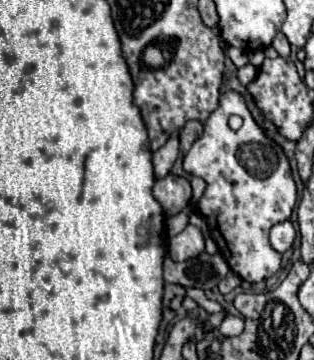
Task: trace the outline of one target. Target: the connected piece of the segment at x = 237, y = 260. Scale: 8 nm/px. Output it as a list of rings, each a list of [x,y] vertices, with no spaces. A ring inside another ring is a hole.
[[[227,90],[219,96],[219,108],[207,118],[207,122],[203,124],[205,132],[199,140],[195,140],[195,144],[191,146],[191,150],[187,152],[185,160],[183,160],[183,170],[199,176],[207,182],[207,188],[199,200],[199,214],[207,220],[207,226],[211,230],[211,236],[215,240],[215,244],[219,246],[219,252],[223,254],[223,258],[227,260],[227,264],[231,266],[231,270],[247,282],[263,282],[267,278],[271,278],[279,266],[281,266],[281,254],[275,252],[267,240],[269,230],[291,218],[291,212],[295,208],[297,202],[297,186],[295,180],[291,176],[291,166],[289,160],[283,152],[283,148],[279,144],[275,144],[265,130],[255,122],[255,118],[251,116],[245,98],[235,92],[235,90]],[[229,116],[241,116],[243,118],[243,126],[239,130],[231,130],[229,128]]]

